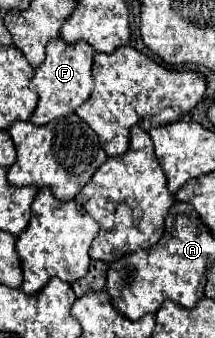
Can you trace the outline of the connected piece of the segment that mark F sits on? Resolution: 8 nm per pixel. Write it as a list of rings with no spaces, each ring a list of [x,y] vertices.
[[[61,37],[51,39],[47,45],[47,57],[45,61],[35,69],[35,75],[31,79],[33,89],[39,95],[37,109],[31,117],[31,123],[35,125],[45,125],[57,117],[67,117],[71,115],[85,99],[89,99],[93,91],[93,77],[91,77],[91,65],[93,65],[93,47],[87,43],[73,43],[65,45]]]

